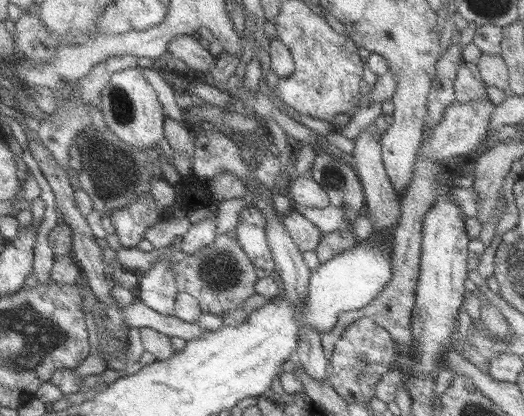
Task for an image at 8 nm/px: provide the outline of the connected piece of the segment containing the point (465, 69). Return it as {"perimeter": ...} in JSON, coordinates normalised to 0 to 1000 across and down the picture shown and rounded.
{"perimeter":[[[878,142],[872,180],[866,190],[868,245],[891,248],[908,238],[931,238],[927,202],[920,192],[914,163],[901,149]]]}

